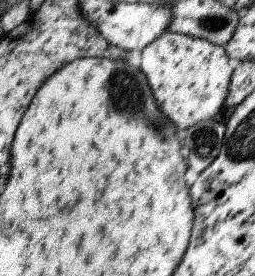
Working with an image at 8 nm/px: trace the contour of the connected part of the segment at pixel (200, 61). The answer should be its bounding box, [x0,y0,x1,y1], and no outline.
[140,29,234,130]

